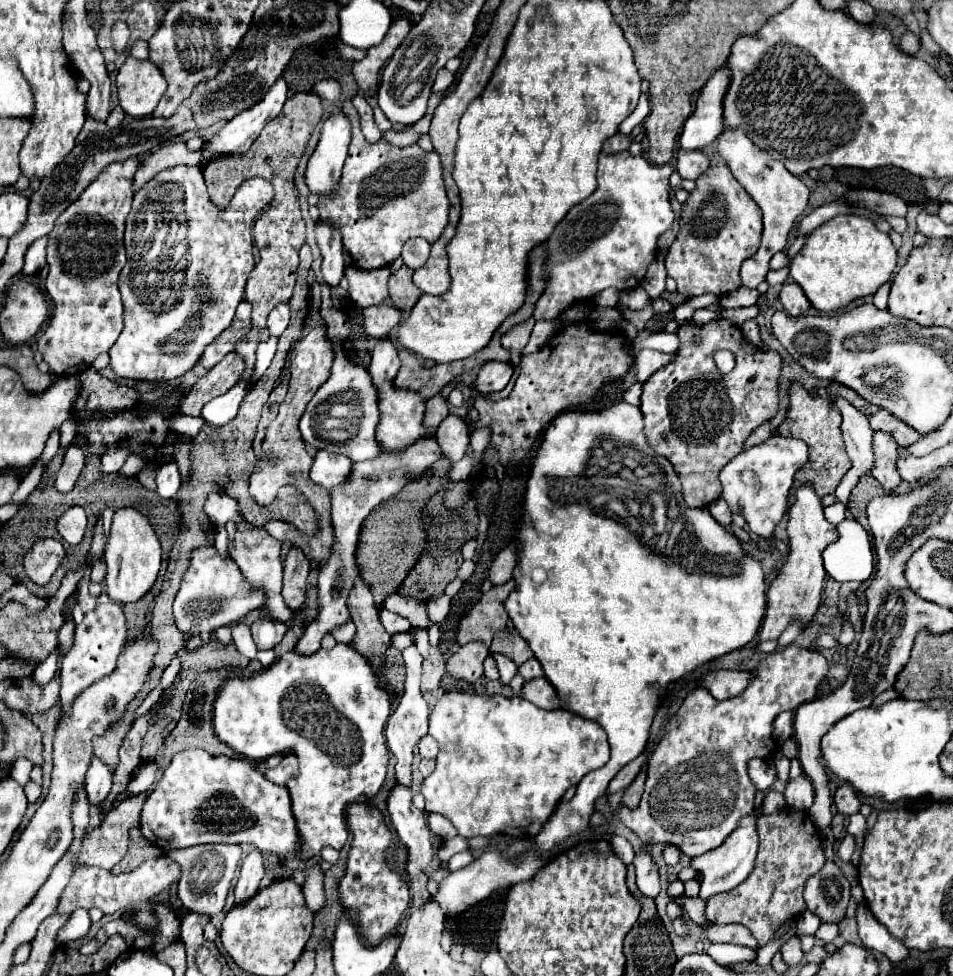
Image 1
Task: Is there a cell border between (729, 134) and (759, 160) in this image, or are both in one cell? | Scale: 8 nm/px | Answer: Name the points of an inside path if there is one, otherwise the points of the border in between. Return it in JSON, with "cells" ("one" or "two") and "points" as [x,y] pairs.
{"cells":"one","points":[[741,147]]}

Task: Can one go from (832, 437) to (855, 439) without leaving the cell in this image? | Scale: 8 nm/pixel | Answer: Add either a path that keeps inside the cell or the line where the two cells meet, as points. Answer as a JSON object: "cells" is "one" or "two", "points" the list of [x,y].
{"cells":"two","points":[[833,399],[833,403],[838,407],[843,418],[841,429],[845,449],[849,459],[852,461],[852,467],[842,478]]}

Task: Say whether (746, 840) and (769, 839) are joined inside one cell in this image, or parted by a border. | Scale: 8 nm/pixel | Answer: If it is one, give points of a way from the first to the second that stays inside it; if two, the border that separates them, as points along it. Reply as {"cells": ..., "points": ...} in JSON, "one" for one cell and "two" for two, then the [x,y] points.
{"cells":"two","points":[[728,892],[736,889],[736,886],[744,882],[753,870],[759,844],[756,830],[759,814]]}

